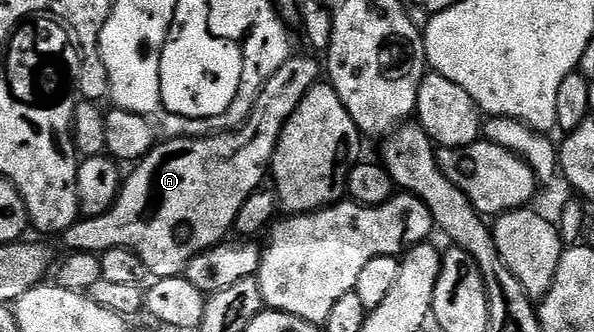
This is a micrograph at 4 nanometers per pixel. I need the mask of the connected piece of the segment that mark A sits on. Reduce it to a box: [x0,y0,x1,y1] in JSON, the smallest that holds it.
[64,55,320,278]

